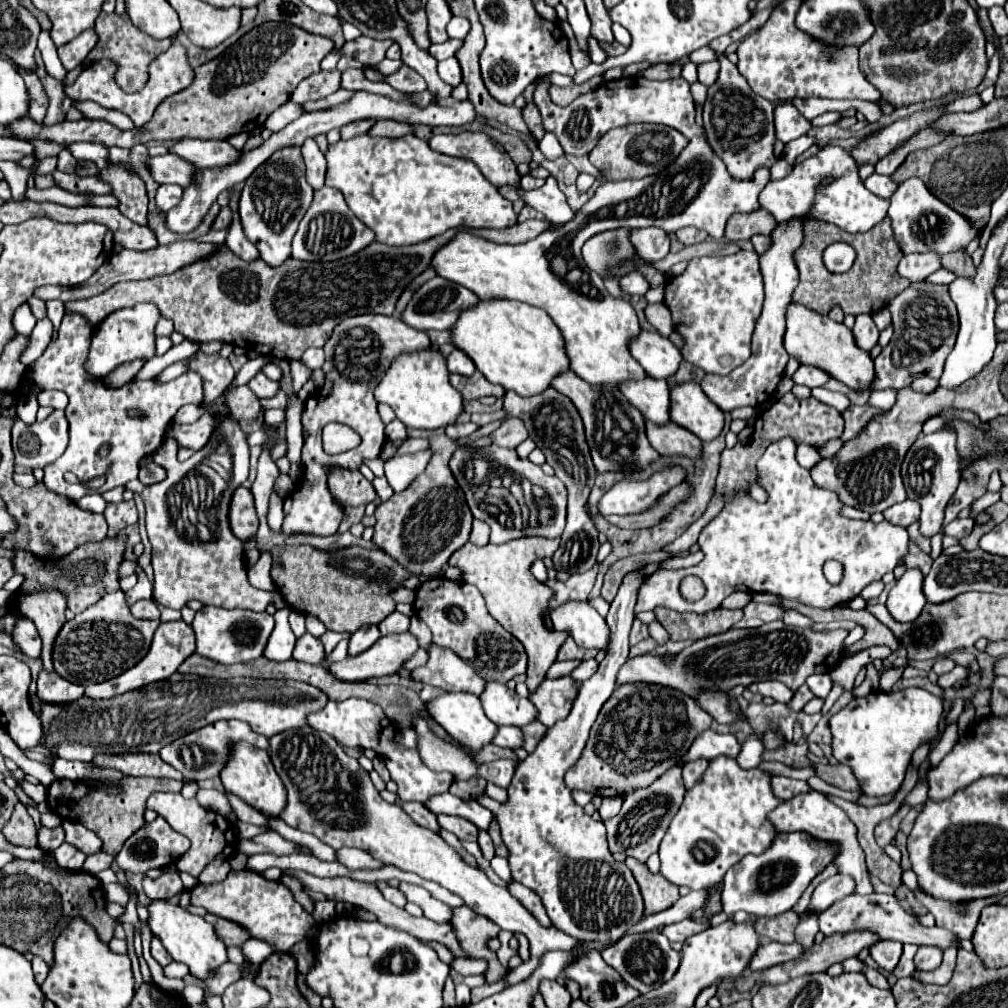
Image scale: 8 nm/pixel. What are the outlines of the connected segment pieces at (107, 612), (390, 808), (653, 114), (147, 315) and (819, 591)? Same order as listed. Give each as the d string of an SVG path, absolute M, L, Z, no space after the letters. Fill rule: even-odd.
M122 590L106 594L94 606L86 608L82 614L76 614L66 622L66 626L62 626L52 654L54 668L64 680L82 686L112 680L142 660L150 648L150 638L158 624L160 622L134 618L124 602Z
M310 726L286 730L270 738L268 754L288 792L288 804L280 814L288 826L314 834L334 850L342 846L362 848L382 864L392 864L400 870L432 880L460 896L468 908L486 916L502 930L524 934L530 942L530 960L516 970L510 970L506 982L518 984L532 976L546 952L572 952L582 944L578 938L554 926L542 926L506 888L492 884L480 866L470 866L462 854L446 844L446 840L436 832L418 826L402 808L398 808L398 804L382 800L368 772L328 734L316 732Z
M632 76L632 78L620 78L612 82L600 84L596 90L586 92L578 96L574 102L568 106L556 106L550 102L550 82L542 78L536 84L534 90L534 102L542 114L544 120L544 130L552 132L566 154L572 156L586 156L592 146L606 134L610 128L626 126L626 124L638 124L638 122L656 122L656 124L666 124L670 128L676 128L684 136L700 136L704 134L702 130L696 130L694 122L694 102L690 94L690 86L684 78L674 78L674 80L648 80L642 76Z
M136 304L132 308L120 308L106 316L96 328L90 346L90 356L86 360L86 370L92 376L106 378L118 364L130 362L134 358L150 360L154 356L154 326L158 322L158 308L154 304Z
M782 438L766 448L756 466L756 480L766 490L768 502L756 502L746 490L738 490L738 494L728 498L720 514L700 532L698 544L704 560L690 568L660 568L650 574L640 588L636 614L654 610L656 606L704 614L716 610L732 592L772 592L806 606L834 608L856 598L862 588L892 572L908 556L910 536L906 528L844 518L840 514L844 504L838 494L816 486L810 472L794 460L794 452L796 444L792 438ZM826 560L844 564L844 578L836 586L828 584L822 574ZM688 574L698 576L706 586L704 598L694 604L686 602L678 592L680 580Z

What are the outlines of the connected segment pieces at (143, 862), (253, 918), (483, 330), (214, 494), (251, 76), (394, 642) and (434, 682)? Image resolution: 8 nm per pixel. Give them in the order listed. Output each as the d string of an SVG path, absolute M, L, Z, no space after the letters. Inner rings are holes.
M156 818L150 824L144 824L136 834L132 834L116 862L126 872L144 874L150 868L164 868L176 862L188 850L186 838L172 830L164 818Z
M242 870L230 872L224 882L218 884L196 884L192 888L192 904L206 908L210 914L238 922L250 930L252 938L274 944L276 952L288 952L294 944L308 940L316 922L292 896L282 882L270 882L256 872Z
M514 300L478 302L478 306L464 310L452 326L452 342L472 358L492 384L520 396L542 394L556 376L570 370L566 344L554 320L544 310Z
M232 418L222 420L222 426L218 426L218 428L216 428L214 438L210 438L210 442L208 442L208 444L206 444L200 452L196 452L192 458L188 458L188 460L184 462L180 462L177 459L177 451L177 442L172 438L166 438L162 443L162 446L154 452L156 454L152 456L154 457L154 462L158 462L160 466L164 466L164 468L166 468L166 472L168 472L166 480L156 482L156 484L152 484L152 486L144 486L142 482L128 482L128 484L126 484L126 488L130 488L130 490L138 492L138 494L142 496L144 504L146 504L146 530L148 530L148 538L150 538L150 542L152 542L154 600L156 600L156 602L160 602L160 604L164 604L164 606L168 606L168 608L174 608L174 610L184 608L184 604L186 604L188 600L198 600L198 602L202 602L204 606L220 606L220 608L250 608L250 610L256 610L256 612L266 610L268 602L274 602L274 604L276 604L276 608L282 608L282 606L284 606L284 608L288 608L288 604L284 604L284 600L282 600L282 596L280 596L280 594L274 594L274 592L272 592L272 596L268 596L266 592L262 592L262 590L258 590L258 588L250 586L250 582L248 582L248 574L246 574L246 566L244 566L244 542L242 542L240 538L236 538L236 536L232 534L232 530L230 530L230 518L228 518L228 512L230 512L232 494L234 494L234 490L236 490L238 486L242 486L242 482L248 478L248 458L250 458L250 454L248 454L248 444L246 444L246 434L240 430L238 422L234 422ZM220 454L228 454L228 456L230 456L232 470L230 470L230 474L228 474L228 476L222 476L222 478L226 480L226 486L218 486L218 488L214 488L214 486L212 486L212 482L214 482L214 476L216 476L216 470L218 470L218 468L214 468L214 464L210 464L210 460L216 460L216 456L220 456Z
M266 22L244 34L218 58L198 66L194 70L192 84L178 94L168 96L152 114L150 122L146 122L142 128L120 130L108 120L92 118L62 122L56 126L42 126L36 124L32 118L24 118L22 122L14 122L12 130L16 136L26 140L46 138L60 144L94 142L120 148L132 148L134 144L146 144L150 140L226 140L232 134L262 128L266 118L290 98L300 80L320 72L320 62L326 54L332 52L332 48L334 44L330 44L328 38L306 34L304 30L286 26L282 22Z
M410 632L390 634L376 640L364 654L354 658L344 658L342 662L330 664L328 670L346 682L360 682L376 676L396 674L406 660L418 650L418 640Z
M434 644L428 652L428 664L424 668L416 668L412 678L430 686L438 686L446 692L470 692L474 696L480 696L486 688L486 682L468 662Z

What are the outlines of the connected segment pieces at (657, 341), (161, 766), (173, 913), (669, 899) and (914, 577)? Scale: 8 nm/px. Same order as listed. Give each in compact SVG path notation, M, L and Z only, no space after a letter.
M640 332L640 336L630 342L630 352L638 364L652 378L670 378L676 374L682 354L672 340L664 338L658 332Z
M136 752L136 754L96 754L94 764L104 766L104 768L118 768L126 772L128 776L154 776L154 778L174 778L182 780L184 776L168 766L158 754L146 754L146 752Z
M152 900L148 906L150 910L150 928L160 938L164 948L172 954L176 962L184 962L190 968L190 974L200 980L210 980L216 970L228 962L226 944L218 938L212 924L208 924L204 918L190 914L188 910L180 906L172 906L162 900Z
M626 858L626 866L632 870L642 890L644 904L646 904L646 916L668 910L670 906L674 906L674 902L678 902L680 898L678 886L668 882L662 874L652 874L648 866L638 862L636 858Z
M908 568L888 594L886 608L898 622L912 622L922 612L926 596L922 592L924 574L920 568Z

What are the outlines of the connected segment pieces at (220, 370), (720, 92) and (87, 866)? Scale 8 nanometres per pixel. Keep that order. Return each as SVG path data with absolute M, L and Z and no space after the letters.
M198 352L196 360L190 362L190 370L196 370L202 374L206 402L218 398L234 380L234 370L232 370L230 362L226 358L220 358L218 354L206 356L206 354Z
M770 10L752 14L752 18L750 18L750 22L746 22L746 26L740 26L738 30L732 30L730 34L724 34L724 36L716 38L714 42L710 42L710 46L720 54L720 60L718 60L720 76L708 88L708 98L704 102L704 130L706 130L706 138L708 138L708 144L712 146L714 154L722 158L722 162L726 164L726 170L736 180L752 178L758 168L772 168L784 150L784 144L778 142L774 136L774 104L770 100L754 94L750 90L748 82L744 80L744 76L738 74L738 68L728 58L722 56L728 44L738 42L738 40L742 40L742 36L748 36L750 30L760 28L766 22L768 14L770 14Z
M98 852L98 854L94 854L94 856L88 856L86 858L86 862L84 862L84 866L82 866L82 870L84 872L90 872L90 874L98 874L98 872L102 872L102 870L106 870L110 864L112 864L112 856L108 856L106 852Z

